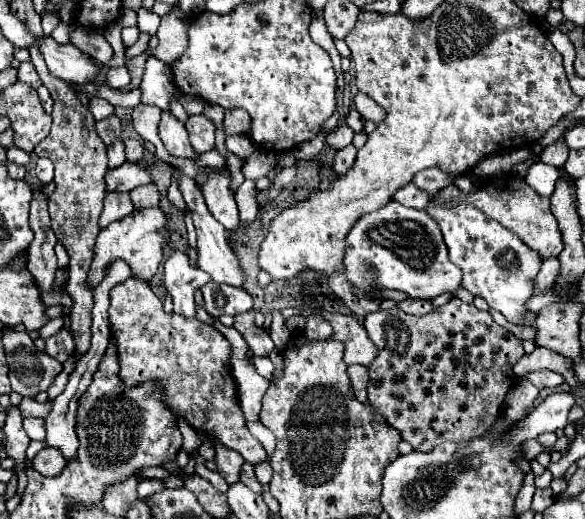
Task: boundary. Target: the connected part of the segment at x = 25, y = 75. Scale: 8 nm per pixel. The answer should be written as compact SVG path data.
M25 61L25 63L19 65L19 81L25 81L25 83L33 85L35 89L41 87L41 79L39 79L39 75L37 75L37 71L35 71L31 61Z

